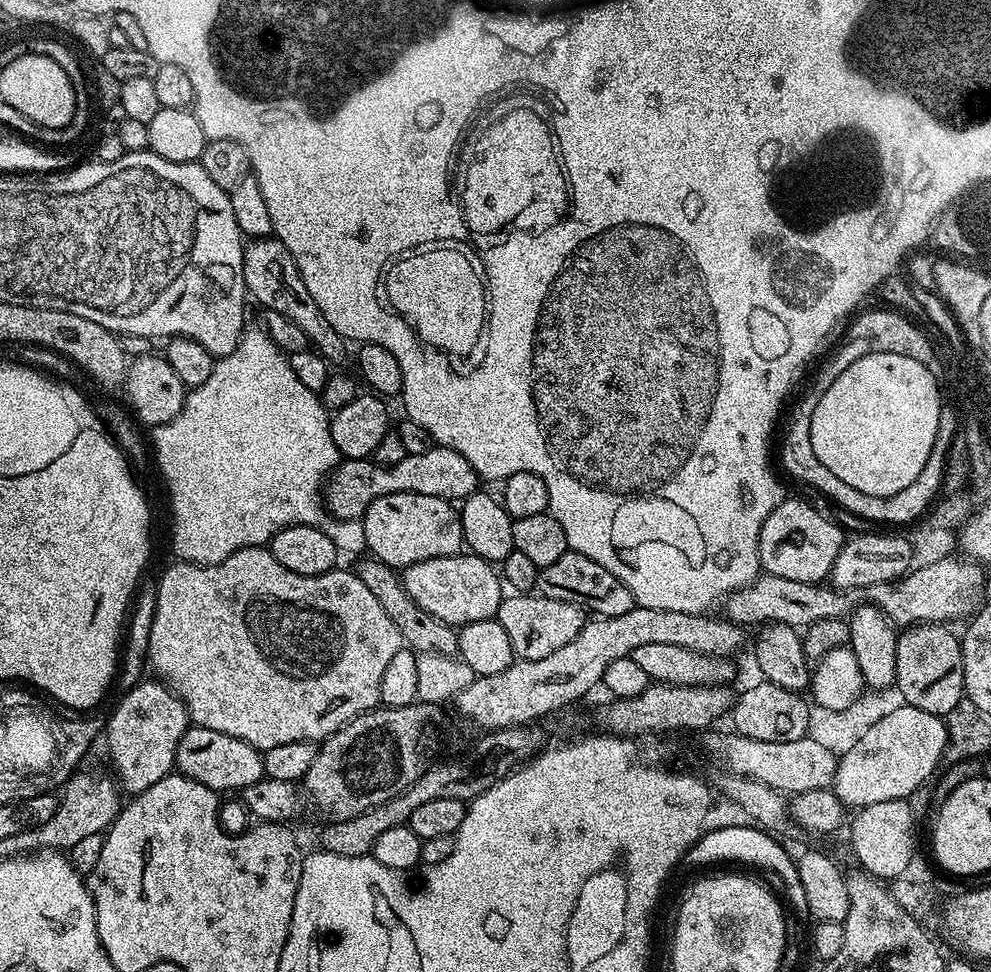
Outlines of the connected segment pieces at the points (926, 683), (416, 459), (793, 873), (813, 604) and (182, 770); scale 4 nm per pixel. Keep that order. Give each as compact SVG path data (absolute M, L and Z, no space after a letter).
M914 624L905 627L896 638L896 683L894 688L895 691L900 691L899 699L918 710L926 710L926 714L934 714L941 718L947 718L957 708L960 701L965 699L963 679L956 678L950 681L948 688L932 688L939 680L946 679L951 672L959 673L964 666L960 653L961 637L957 633L955 636L950 629L951 627L943 624Z
M433 446L426 454L408 454L395 466L382 466L375 460L346 460L328 473L327 481L322 489L324 507L338 520L359 520L366 514L370 502L374 498L382 498L386 494L430 494L434 498L442 498L453 502L462 502L471 492L477 491L478 477L474 466L458 454L458 450L450 450Z
M752 824L746 826L724 826L716 830L705 831L700 839L689 848L686 854L687 863L694 866L704 866L716 862L738 862L750 866L760 866L770 872L778 874L784 884L786 896L795 914L805 919L808 916L809 907L806 903L806 892L802 887L802 880L798 877L796 860L791 857L785 848L771 833Z
M761 574L749 584L727 597L726 618L731 624L763 626L767 623L785 624L797 630L809 628L822 618L844 618L849 615L849 597L845 593L823 583L794 582L794 578L778 578Z
M195 726L186 729L178 742L175 771L186 778L194 778L194 782L202 782L202 786L210 786L210 790L218 794L232 792L235 788L242 790L265 779L260 749L250 746L250 742L242 742L242 738Z

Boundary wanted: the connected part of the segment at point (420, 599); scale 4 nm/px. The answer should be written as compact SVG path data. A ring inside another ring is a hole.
M461 554L446 558L430 558L403 569L402 583L406 594L434 618L453 626L482 622L495 617L502 599L502 576L481 556Z

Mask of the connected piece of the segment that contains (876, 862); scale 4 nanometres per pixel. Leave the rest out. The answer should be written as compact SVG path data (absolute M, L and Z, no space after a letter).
M891 800L890 802L874 802L874 806L866 806L855 813L852 820L852 852L861 869L867 875L881 881L892 882L903 877L904 872L912 864L916 856L916 816L912 813L908 800Z

